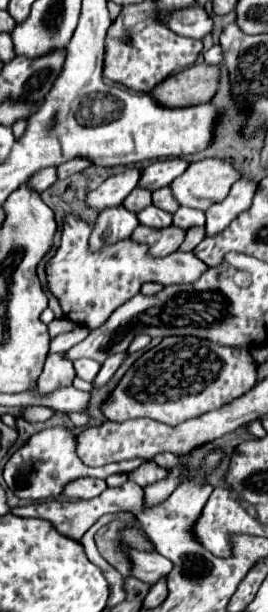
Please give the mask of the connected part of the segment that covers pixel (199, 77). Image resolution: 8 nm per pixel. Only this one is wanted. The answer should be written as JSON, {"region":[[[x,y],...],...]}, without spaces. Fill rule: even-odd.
{"region":[[[192,65],[176,75],[170,75],[162,83],[158,83],[150,95],[158,105],[168,109],[178,107],[194,107],[200,103],[208,103],[218,87],[218,67],[210,65]]]}

